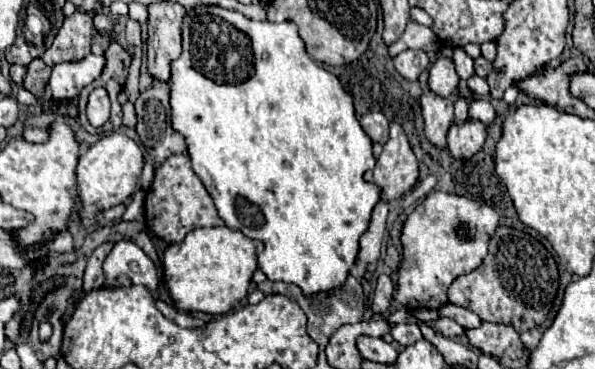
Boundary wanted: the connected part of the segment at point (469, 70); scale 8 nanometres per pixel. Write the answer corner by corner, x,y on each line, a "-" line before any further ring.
459,46
453,48
453,62
461,80
467,80
469,76
473,76
473,58
463,48

